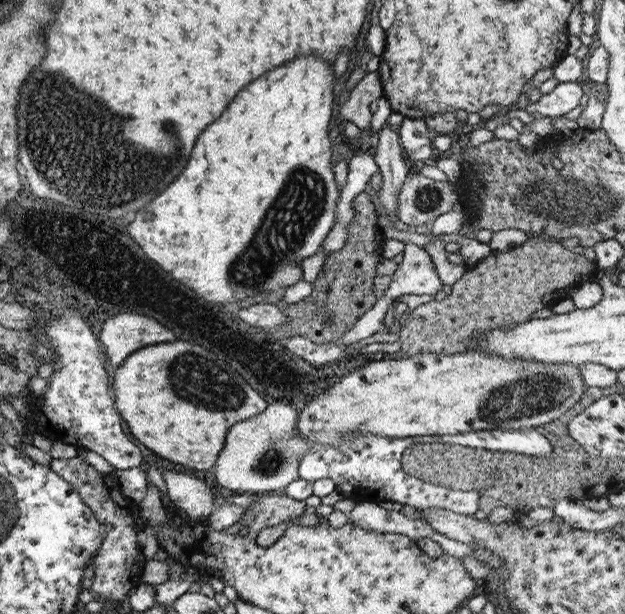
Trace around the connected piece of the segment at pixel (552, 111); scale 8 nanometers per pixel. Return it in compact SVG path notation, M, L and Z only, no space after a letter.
M582 82L558 83L551 93L542 95L536 103L530 105L530 101L524 100L523 108L529 113L537 112L545 117L561 117L580 105L585 90Z

